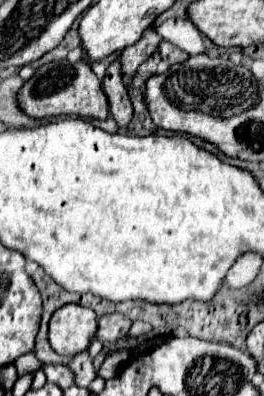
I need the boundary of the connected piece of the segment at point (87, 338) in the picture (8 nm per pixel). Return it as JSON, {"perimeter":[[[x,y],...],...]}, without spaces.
{"perimeter":[[[59,308],[49,322],[49,342],[59,356],[75,356],[89,348],[97,334],[97,316],[91,308]]]}

